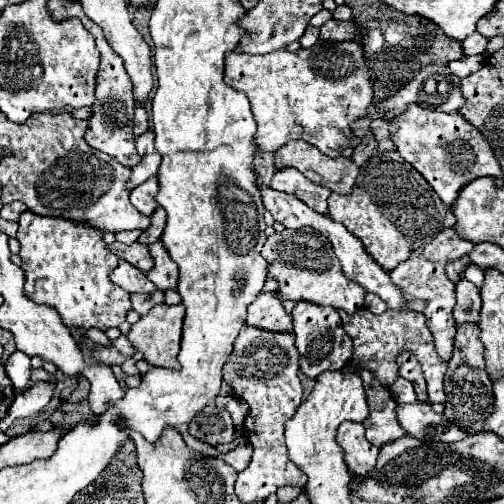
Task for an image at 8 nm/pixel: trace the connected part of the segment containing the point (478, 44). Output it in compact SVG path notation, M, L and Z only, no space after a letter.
M475 32L475 34L471 34L471 38L465 38L461 44L463 44L463 50L465 50L467 56L471 56L471 54L485 54L489 38L483 38L479 32Z

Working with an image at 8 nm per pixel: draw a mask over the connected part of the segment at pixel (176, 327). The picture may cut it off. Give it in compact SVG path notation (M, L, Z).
M183 304L153 306L137 324L131 326L127 338L129 342L143 352L143 358L151 366L179 368L177 354L181 342L183 326Z

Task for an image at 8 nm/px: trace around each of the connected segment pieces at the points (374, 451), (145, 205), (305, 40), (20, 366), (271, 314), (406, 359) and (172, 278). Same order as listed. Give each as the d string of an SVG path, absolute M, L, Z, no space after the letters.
M349 420L343 422L337 428L337 444L343 448L345 462L353 474L367 476L373 470L375 460L379 456L379 448L367 442L363 424L355 424Z
M151 176L149 180L145 180L143 184L139 184L137 188L131 190L131 204L141 212L151 216L157 210L157 202L155 202L155 194L159 192L159 178Z
M309 24L309 26L307 26L307 30L305 30L305 34L301 36L301 40L299 40L299 42L301 42L301 46L303 46L303 48L309 48L309 46L313 46L317 40L319 40L319 28L315 28L315 26L311 26L311 24Z
M15 350L9 360L5 362L5 370L7 370L7 376L11 378L13 386L15 386L15 392L17 394L23 394L31 382L31 358L25 356L23 352Z
M261 292L247 310L247 324L265 330L291 330L291 314L285 312L275 292Z
M403 350L397 356L397 366L399 366L399 376L407 378L415 386L415 392L419 394L419 402L425 402L427 400L427 386L423 380L423 372L417 362L417 356L409 350Z
M157 240L157 242L153 242L153 244L149 246L149 250L151 250L151 256L153 256L153 260L155 260L155 266L153 266L153 270L147 274L147 278L149 278L157 288L161 288L161 290L175 288L175 286L177 286L177 274L179 274L179 270L177 270L177 266L175 266L175 262L169 258L169 252L165 250L165 244L163 244L161 240Z

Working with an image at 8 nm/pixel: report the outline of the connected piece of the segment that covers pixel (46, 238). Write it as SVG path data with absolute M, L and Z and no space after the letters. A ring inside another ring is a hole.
M31 210L19 216L17 240L21 244L19 256L23 260L27 296L39 304L53 306L75 340L93 326L99 330L119 326L125 322L127 310L131 310L129 292L109 280L109 272L117 266L119 258L107 248L103 234L101 228L87 222L39 216ZM73 326L81 328L81 332L73 330Z

